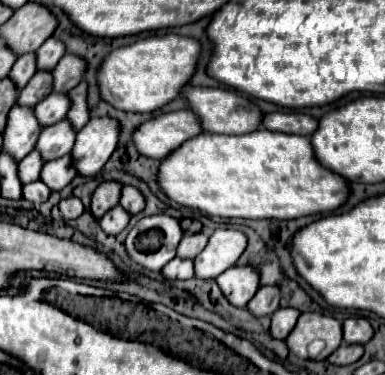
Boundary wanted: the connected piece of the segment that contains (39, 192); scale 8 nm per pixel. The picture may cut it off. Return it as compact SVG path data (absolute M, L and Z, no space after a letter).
M36 180L32 184L24 184L24 198L34 202L34 206L40 206L42 202L46 202L50 196L50 188L46 188L46 184L42 180Z

